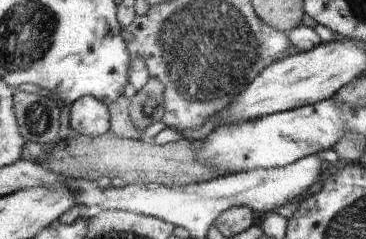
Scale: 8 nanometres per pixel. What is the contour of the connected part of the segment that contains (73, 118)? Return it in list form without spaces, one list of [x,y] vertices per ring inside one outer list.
[[[86,95],[71,103],[70,127],[75,135],[99,136],[110,129],[110,111],[96,97]]]

